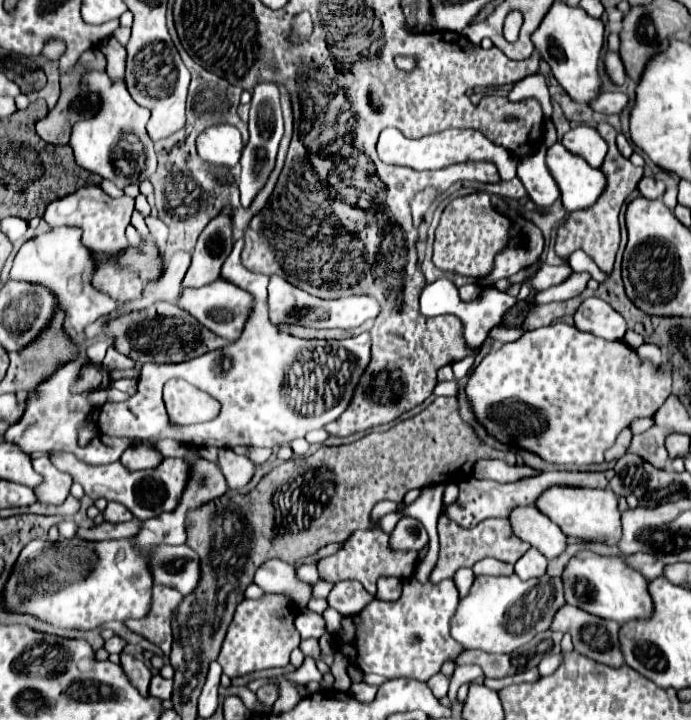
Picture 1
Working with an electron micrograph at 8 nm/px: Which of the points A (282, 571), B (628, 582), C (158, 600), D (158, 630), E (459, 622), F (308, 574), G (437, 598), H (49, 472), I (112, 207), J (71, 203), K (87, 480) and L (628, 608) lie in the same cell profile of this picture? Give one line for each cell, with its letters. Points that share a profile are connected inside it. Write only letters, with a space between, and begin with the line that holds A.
A
B L
C D
E
F
G
H
I J
K

